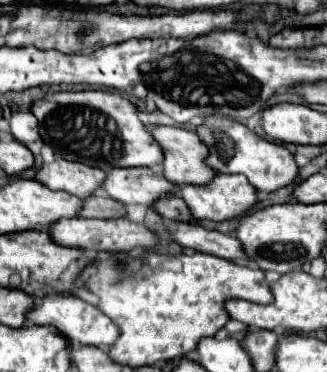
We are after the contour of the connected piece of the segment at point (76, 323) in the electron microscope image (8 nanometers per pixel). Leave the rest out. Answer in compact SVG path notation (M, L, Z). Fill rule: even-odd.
M47 295L45 299L41 299L41 303L35 305L35 309L27 315L27 323L35 323L35 325L51 325L55 327L61 335L65 335L65 339L69 339L71 343L79 343L79 345L93 345L93 347L101 347L101 349L109 349L117 337L119 337L119 327L97 307L85 303L79 297L73 295Z

